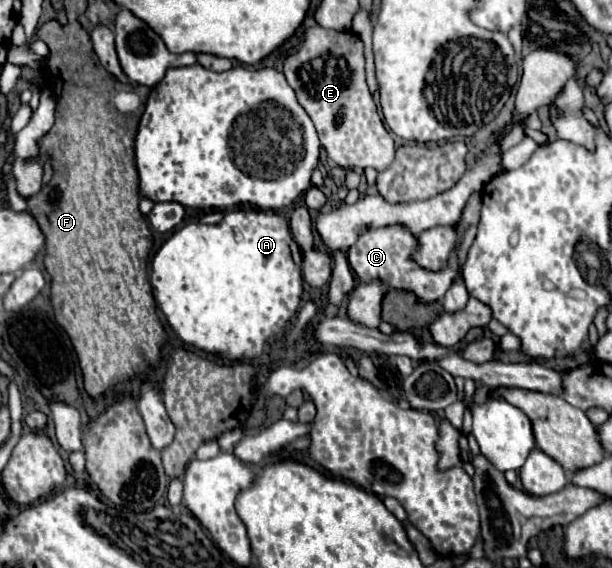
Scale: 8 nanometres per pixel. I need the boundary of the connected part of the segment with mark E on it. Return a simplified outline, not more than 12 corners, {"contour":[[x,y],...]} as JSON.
{"contour":[[313,26],[283,74],[343,168],[395,146],[353,30]]}

